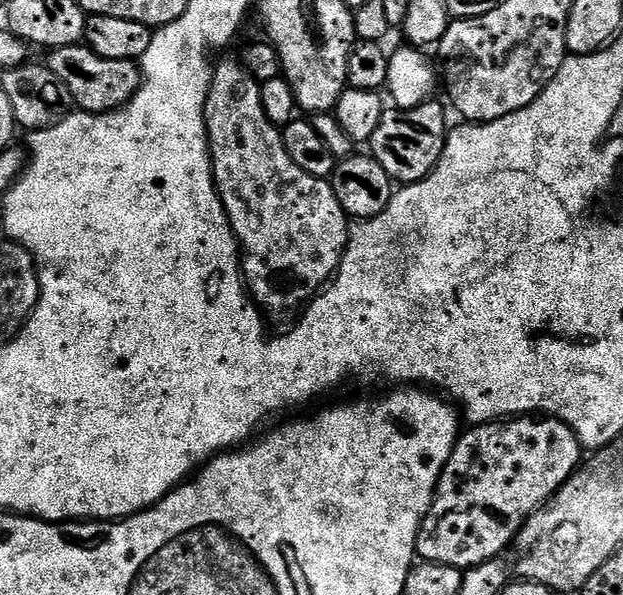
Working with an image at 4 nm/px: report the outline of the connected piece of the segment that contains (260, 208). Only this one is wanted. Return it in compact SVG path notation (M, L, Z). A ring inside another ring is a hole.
M239 59L224 60L215 65L212 73L212 85L206 98L204 107L204 125L208 131L208 153L212 155L212 180L216 184L216 192L220 195L222 206L228 215L232 232L236 235L236 243L242 249L242 275L244 283L255 303L265 313L292 312L303 309L331 281L332 277L340 270L340 263L344 257L344 249L348 246L348 233L350 231L350 218L342 210L338 198L334 194L328 180L320 180L314 174L306 174L290 154L286 154L283 131L266 118L266 110L262 110L262 94L260 93L261 81L256 80Z

